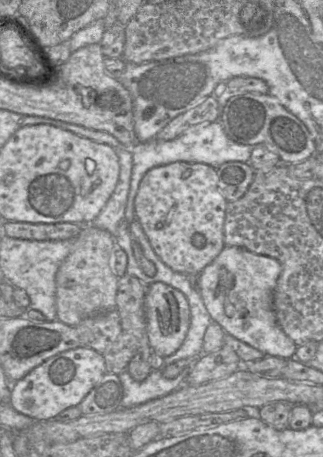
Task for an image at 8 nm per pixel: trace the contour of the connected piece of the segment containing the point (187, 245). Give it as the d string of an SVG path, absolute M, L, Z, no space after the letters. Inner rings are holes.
M174 162L148 170L135 200L135 217L157 256L173 271L200 274L224 248L224 221L227 200L219 188L217 169L204 163Z

